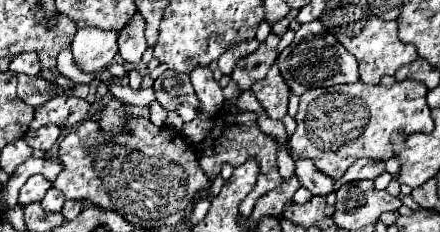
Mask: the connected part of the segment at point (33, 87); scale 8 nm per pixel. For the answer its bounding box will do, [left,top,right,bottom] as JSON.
[18,74,56,106]

